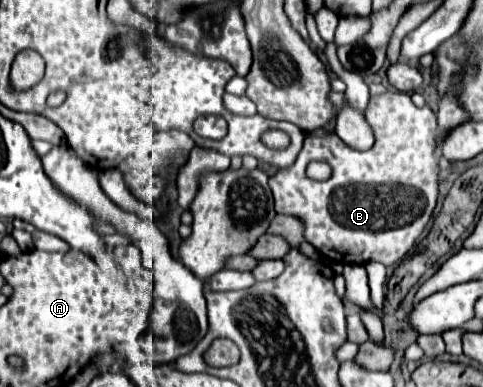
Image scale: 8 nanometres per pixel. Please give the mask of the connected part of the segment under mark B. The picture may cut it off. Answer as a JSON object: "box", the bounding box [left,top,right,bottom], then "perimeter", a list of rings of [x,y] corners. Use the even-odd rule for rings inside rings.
{"box":[269,91,439,265],"perimeter":[[[385,91],[383,95],[371,97],[367,109],[363,111],[365,121],[373,129],[375,145],[367,151],[349,149],[335,135],[335,117],[323,127],[325,135],[317,137],[305,133],[303,149],[299,151],[295,163],[271,175],[269,187],[275,197],[275,211],[283,215],[297,217],[305,227],[305,241],[317,247],[317,251],[339,263],[379,261],[383,265],[393,265],[401,261],[409,249],[415,245],[417,237],[423,233],[437,201],[439,187],[439,159],[437,159],[437,119],[435,113],[425,107],[415,107],[411,97],[401,91]],[[311,161],[325,161],[331,165],[331,177],[327,181],[313,181],[305,175]]]}

